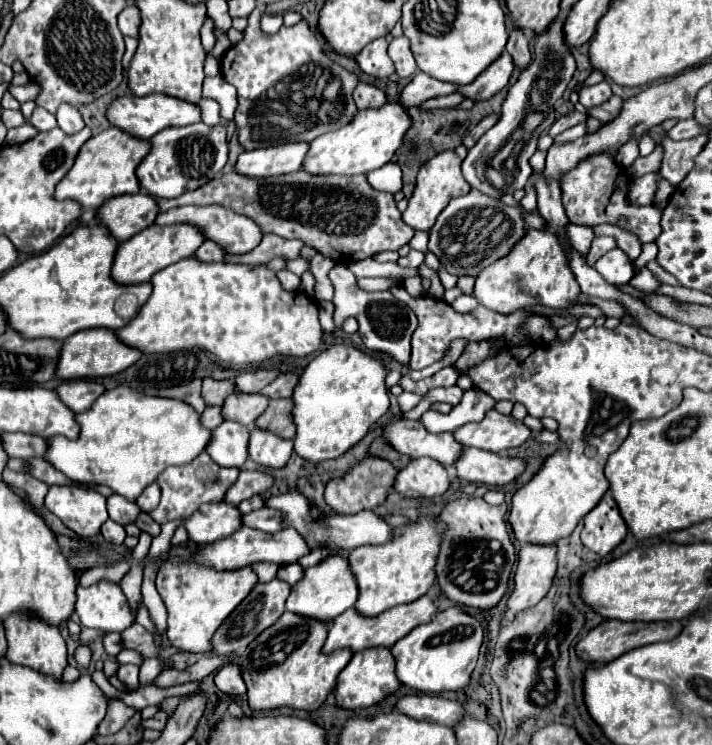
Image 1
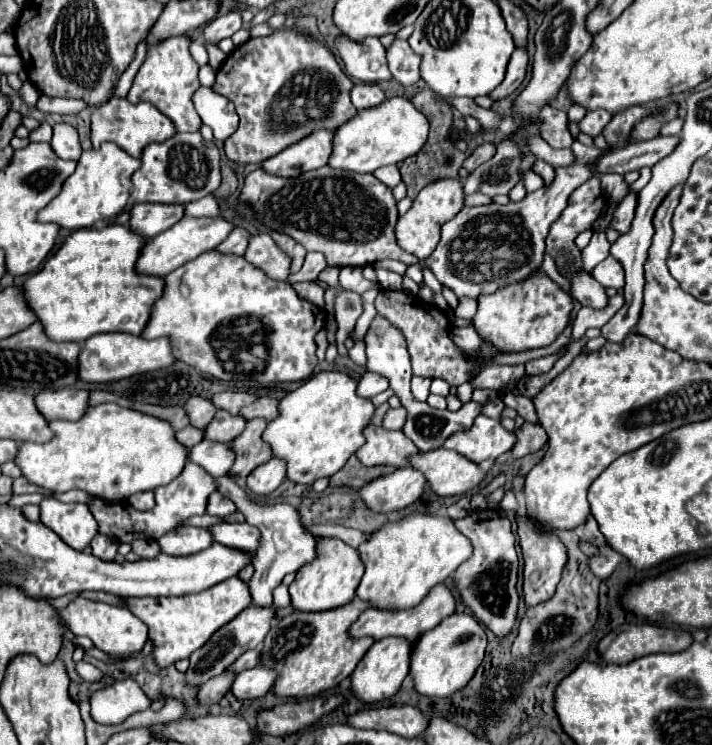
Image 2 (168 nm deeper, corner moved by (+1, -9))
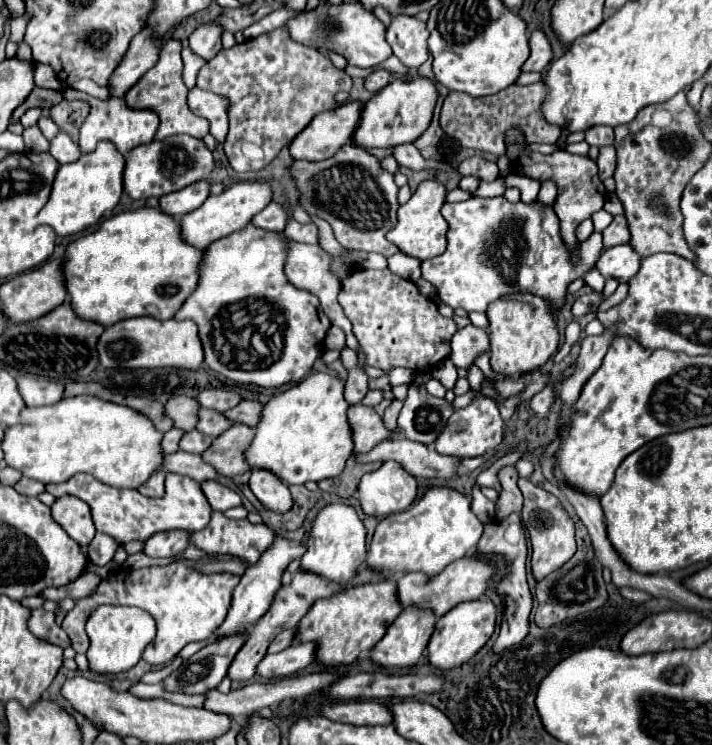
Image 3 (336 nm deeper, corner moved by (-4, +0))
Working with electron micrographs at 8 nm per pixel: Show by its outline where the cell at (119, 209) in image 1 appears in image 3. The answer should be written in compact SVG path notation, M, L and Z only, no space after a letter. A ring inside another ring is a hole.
M199 180L179 192L171 192L167 196L159 198L159 208L161 212L169 214L169 216L183 216L189 214L191 210L199 208L209 196L209 182L207 180Z

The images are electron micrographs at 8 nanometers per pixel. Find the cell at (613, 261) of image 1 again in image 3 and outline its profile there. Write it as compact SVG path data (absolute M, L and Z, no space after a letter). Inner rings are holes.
M619 244L607 248L597 260L597 270L605 278L617 278L619 282L631 280L631 276L639 270L639 254L631 248L631 244Z

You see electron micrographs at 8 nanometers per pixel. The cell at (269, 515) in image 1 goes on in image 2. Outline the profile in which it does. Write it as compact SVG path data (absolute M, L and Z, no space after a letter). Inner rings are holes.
M220 523L208 529L214 543L230 549L254 553L260 545L260 533L248 523Z

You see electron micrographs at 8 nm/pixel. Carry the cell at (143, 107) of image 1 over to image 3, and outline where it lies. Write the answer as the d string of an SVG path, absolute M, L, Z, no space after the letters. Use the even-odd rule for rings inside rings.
M89 98L89 104L91 104L91 112L81 126L81 138L79 138L79 146L83 152L91 152L99 140L115 142L119 152L123 152L123 154L131 152L139 144L147 144L147 142L155 140L155 132L159 128L159 116L155 116L155 112L151 112L147 108L135 110L135 108L127 106L125 98L109 98L109 100Z

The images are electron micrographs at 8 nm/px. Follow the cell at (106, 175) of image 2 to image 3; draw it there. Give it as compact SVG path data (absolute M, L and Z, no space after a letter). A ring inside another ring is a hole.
M101 140L97 148L83 154L77 162L63 164L55 176L53 190L45 208L37 214L39 224L49 224L57 236L69 236L95 226L101 214L113 210L123 194L123 168L125 156L115 148L115 144Z

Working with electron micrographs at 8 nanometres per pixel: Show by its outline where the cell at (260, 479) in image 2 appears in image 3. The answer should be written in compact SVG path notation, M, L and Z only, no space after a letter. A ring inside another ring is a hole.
M253 470L249 478L249 488L257 496L257 500L273 512L287 512L293 504L289 488L277 476L271 476L269 472Z

